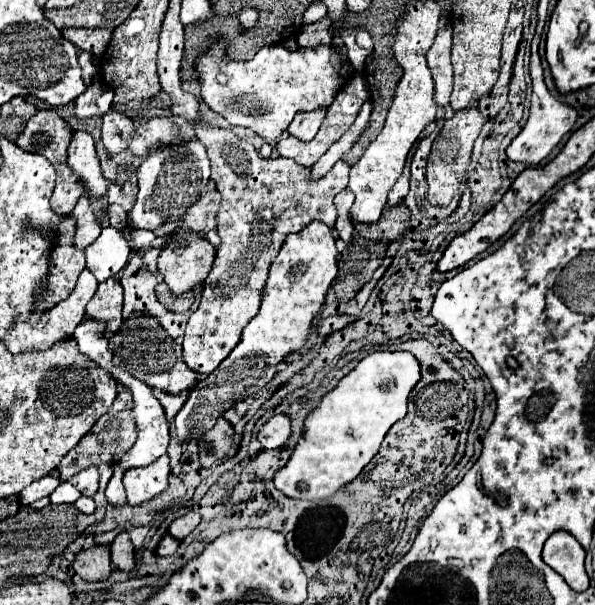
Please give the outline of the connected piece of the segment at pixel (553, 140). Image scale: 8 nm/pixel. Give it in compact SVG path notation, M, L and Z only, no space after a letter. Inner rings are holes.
M531 44L531 64L529 64L529 70L531 70L531 88L533 88L533 96L531 96L531 114L529 114L529 120L525 124L525 128L513 138L513 142L509 144L507 148L507 158L513 160L513 162L525 162L525 164L539 164L541 160L545 160L551 150L559 144L559 140L573 128L575 124L575 118L577 118L577 112L555 100L545 82L543 82L543 68L541 68L541 58L539 58L539 52L537 52L539 44Z

